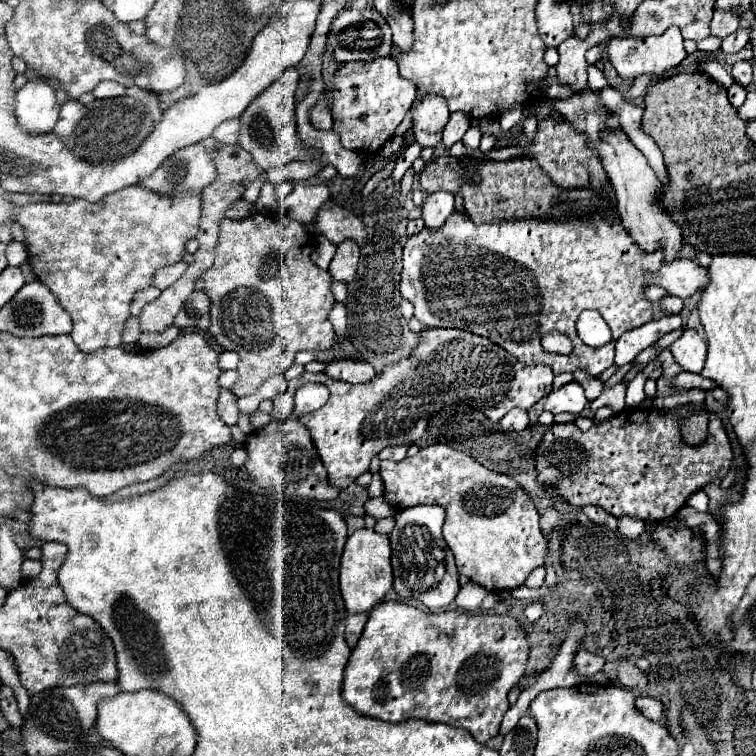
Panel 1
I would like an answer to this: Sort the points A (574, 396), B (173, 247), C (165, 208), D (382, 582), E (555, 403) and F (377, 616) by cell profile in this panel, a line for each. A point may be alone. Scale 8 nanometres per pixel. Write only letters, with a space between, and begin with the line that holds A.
A E
B C
D
F

